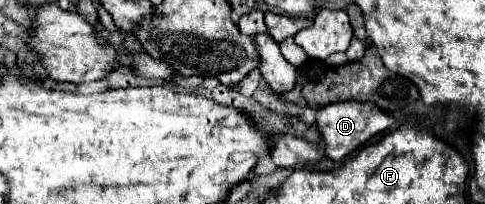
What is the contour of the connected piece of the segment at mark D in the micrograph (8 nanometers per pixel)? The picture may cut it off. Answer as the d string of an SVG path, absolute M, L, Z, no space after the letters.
M338 101L338 103L324 105L322 109L316 111L316 127L322 135L322 141L326 147L326 157L330 157L334 161L344 159L346 155L350 155L352 151L362 147L370 137L386 131L392 123L394 123L394 119L390 115L386 115L384 111L380 111L380 107L376 107L374 103Z

